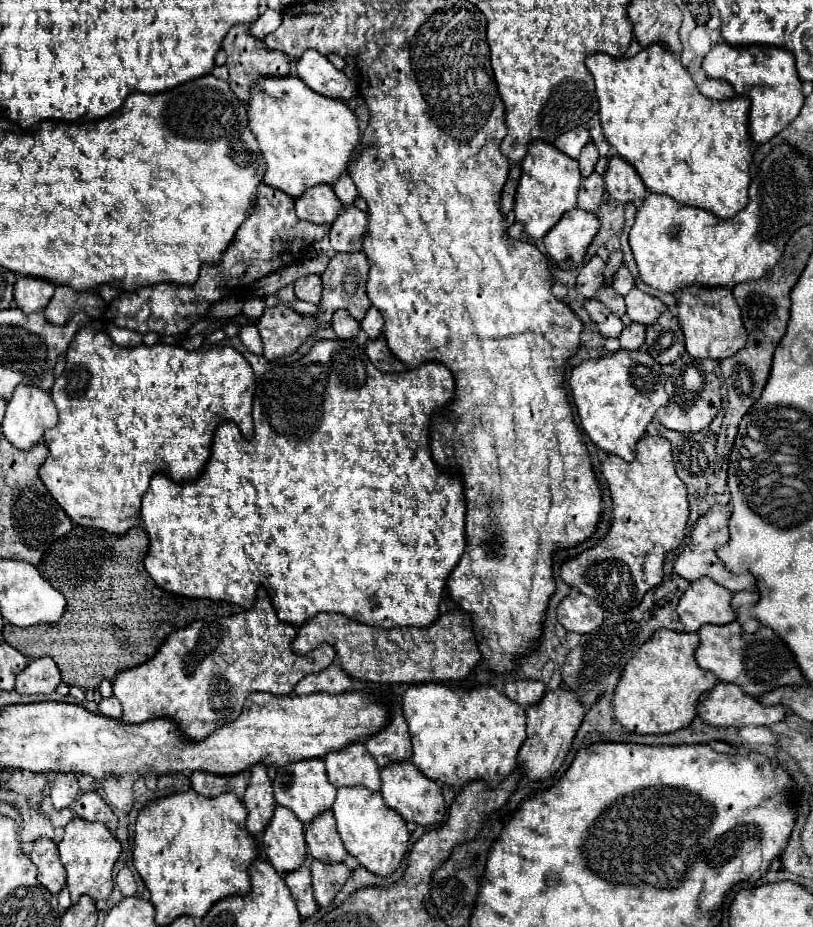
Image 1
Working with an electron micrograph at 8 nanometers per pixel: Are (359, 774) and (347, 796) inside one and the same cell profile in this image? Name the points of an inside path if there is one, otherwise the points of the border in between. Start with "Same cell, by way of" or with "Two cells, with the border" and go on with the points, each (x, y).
Two cells, with the border (337, 788), (344, 786), (363, 786), (369, 788), (371, 791), (380, 792)

